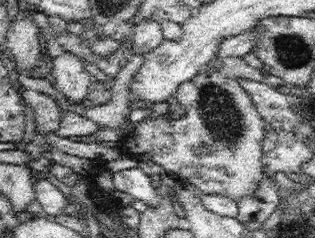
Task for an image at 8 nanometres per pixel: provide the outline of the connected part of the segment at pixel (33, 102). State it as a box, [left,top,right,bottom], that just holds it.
[19,88,64,135]

